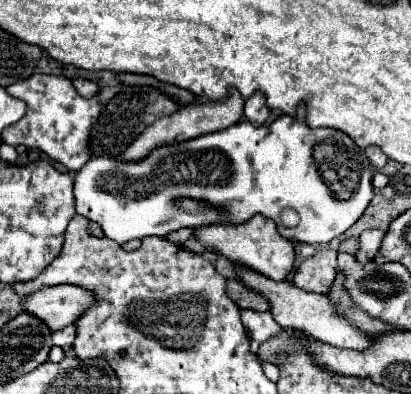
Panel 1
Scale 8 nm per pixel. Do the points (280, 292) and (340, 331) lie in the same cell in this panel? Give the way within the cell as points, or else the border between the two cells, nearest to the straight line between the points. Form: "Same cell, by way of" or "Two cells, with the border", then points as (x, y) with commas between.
Same cell, by way of (306, 314)

